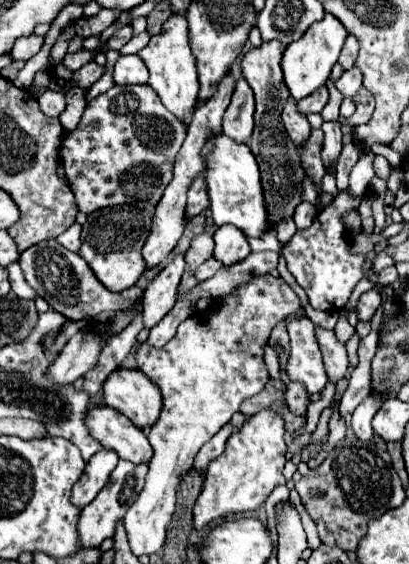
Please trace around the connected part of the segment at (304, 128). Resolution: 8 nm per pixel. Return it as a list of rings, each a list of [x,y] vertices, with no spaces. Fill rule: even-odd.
[[[289,99],[289,101],[285,103],[283,113],[281,113],[281,119],[283,119],[283,125],[285,125],[291,141],[295,143],[295,147],[297,147],[299,153],[301,153],[301,151],[303,151],[301,145],[307,141],[307,137],[309,137],[309,133],[311,133],[311,127],[309,127],[305,115],[299,113],[299,109],[297,109],[297,105],[295,105],[293,99]]]

